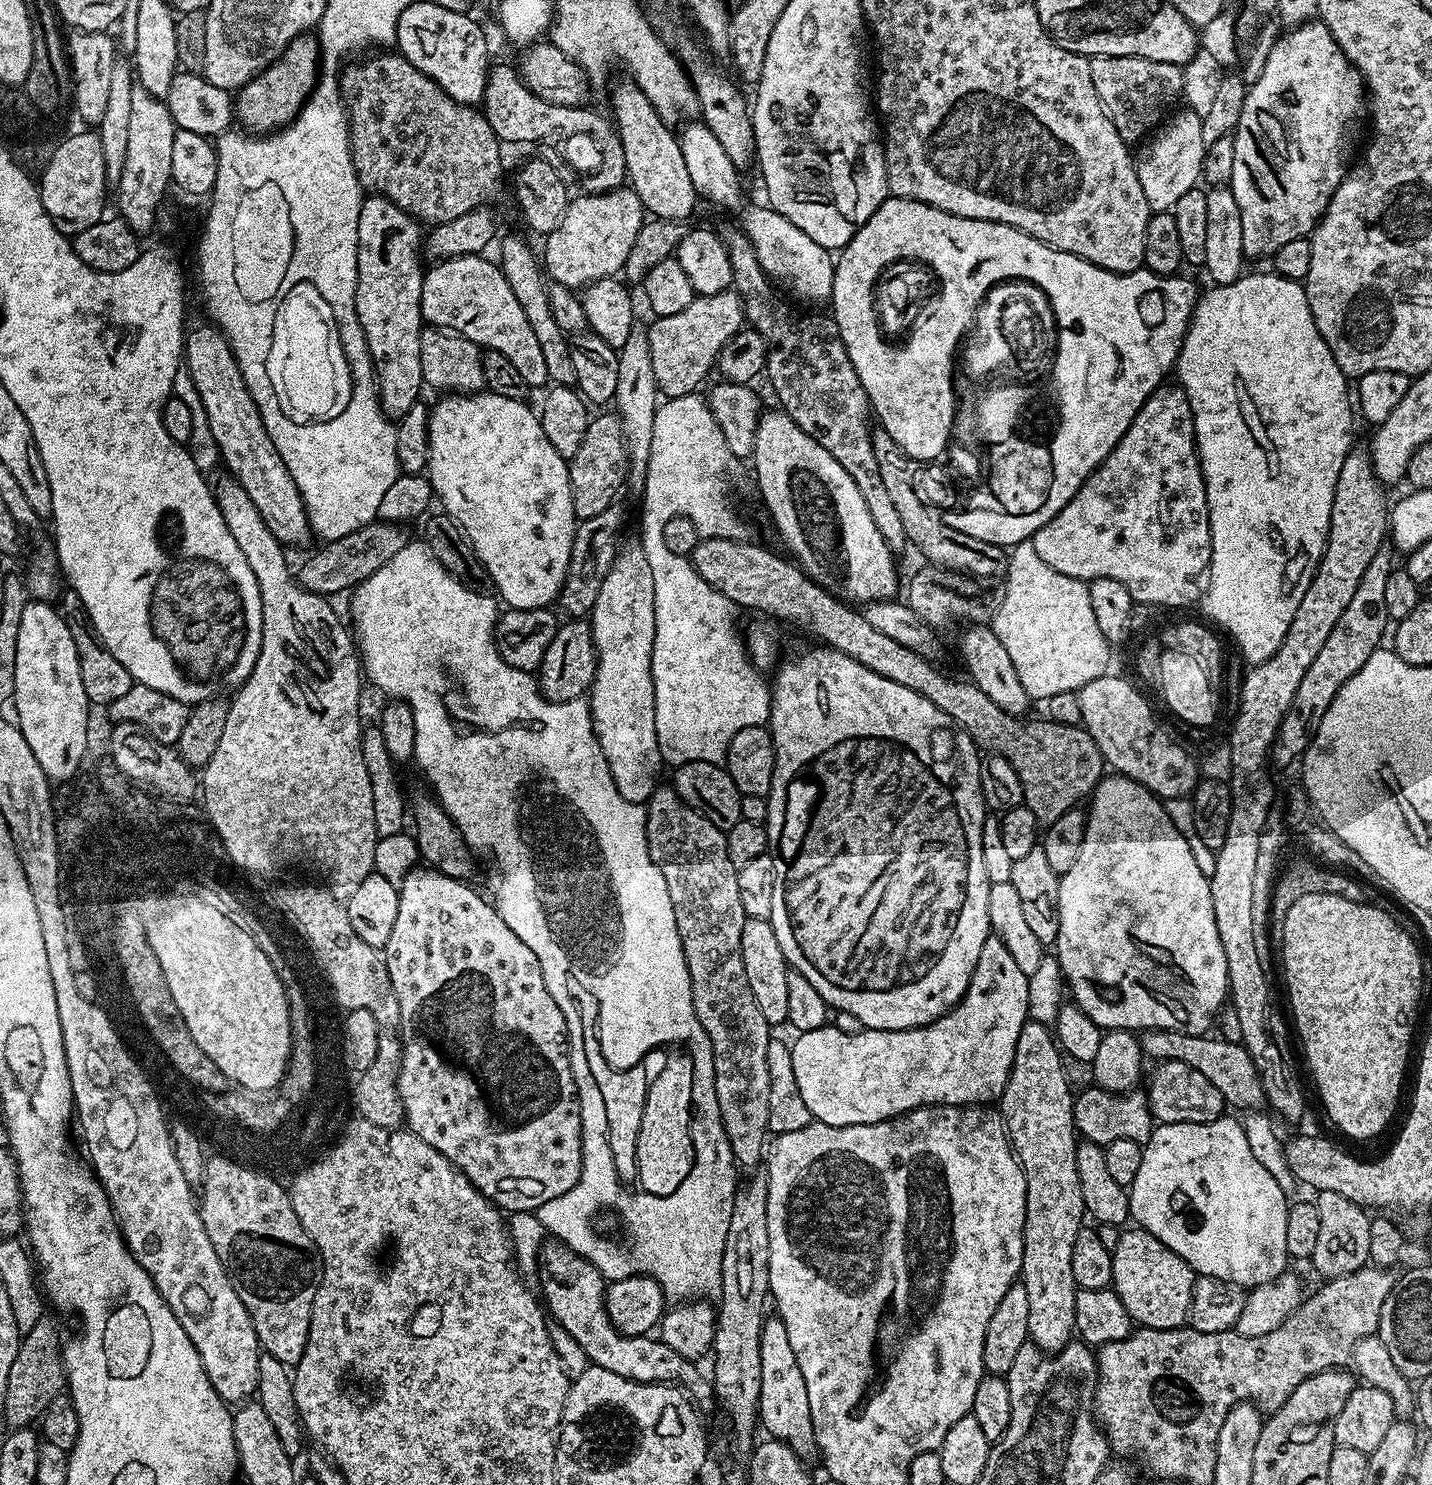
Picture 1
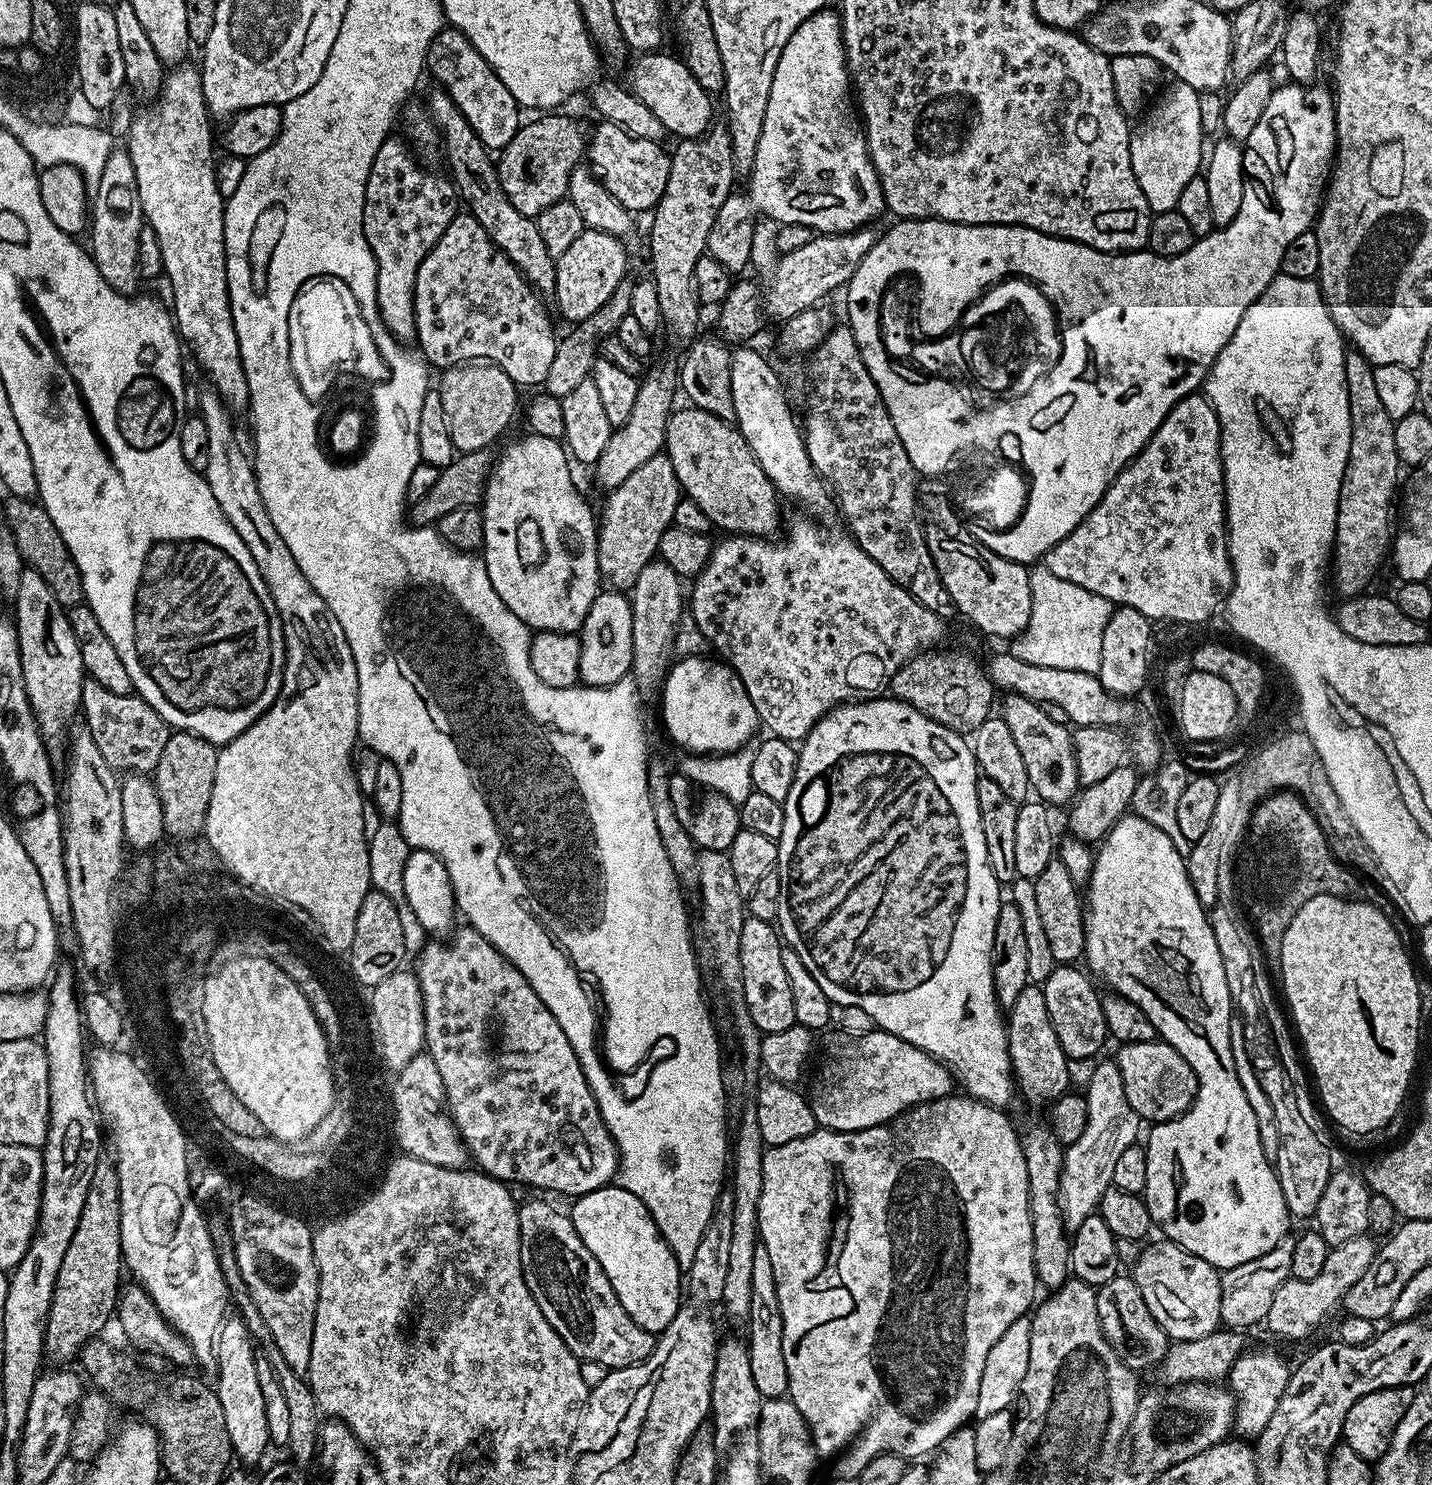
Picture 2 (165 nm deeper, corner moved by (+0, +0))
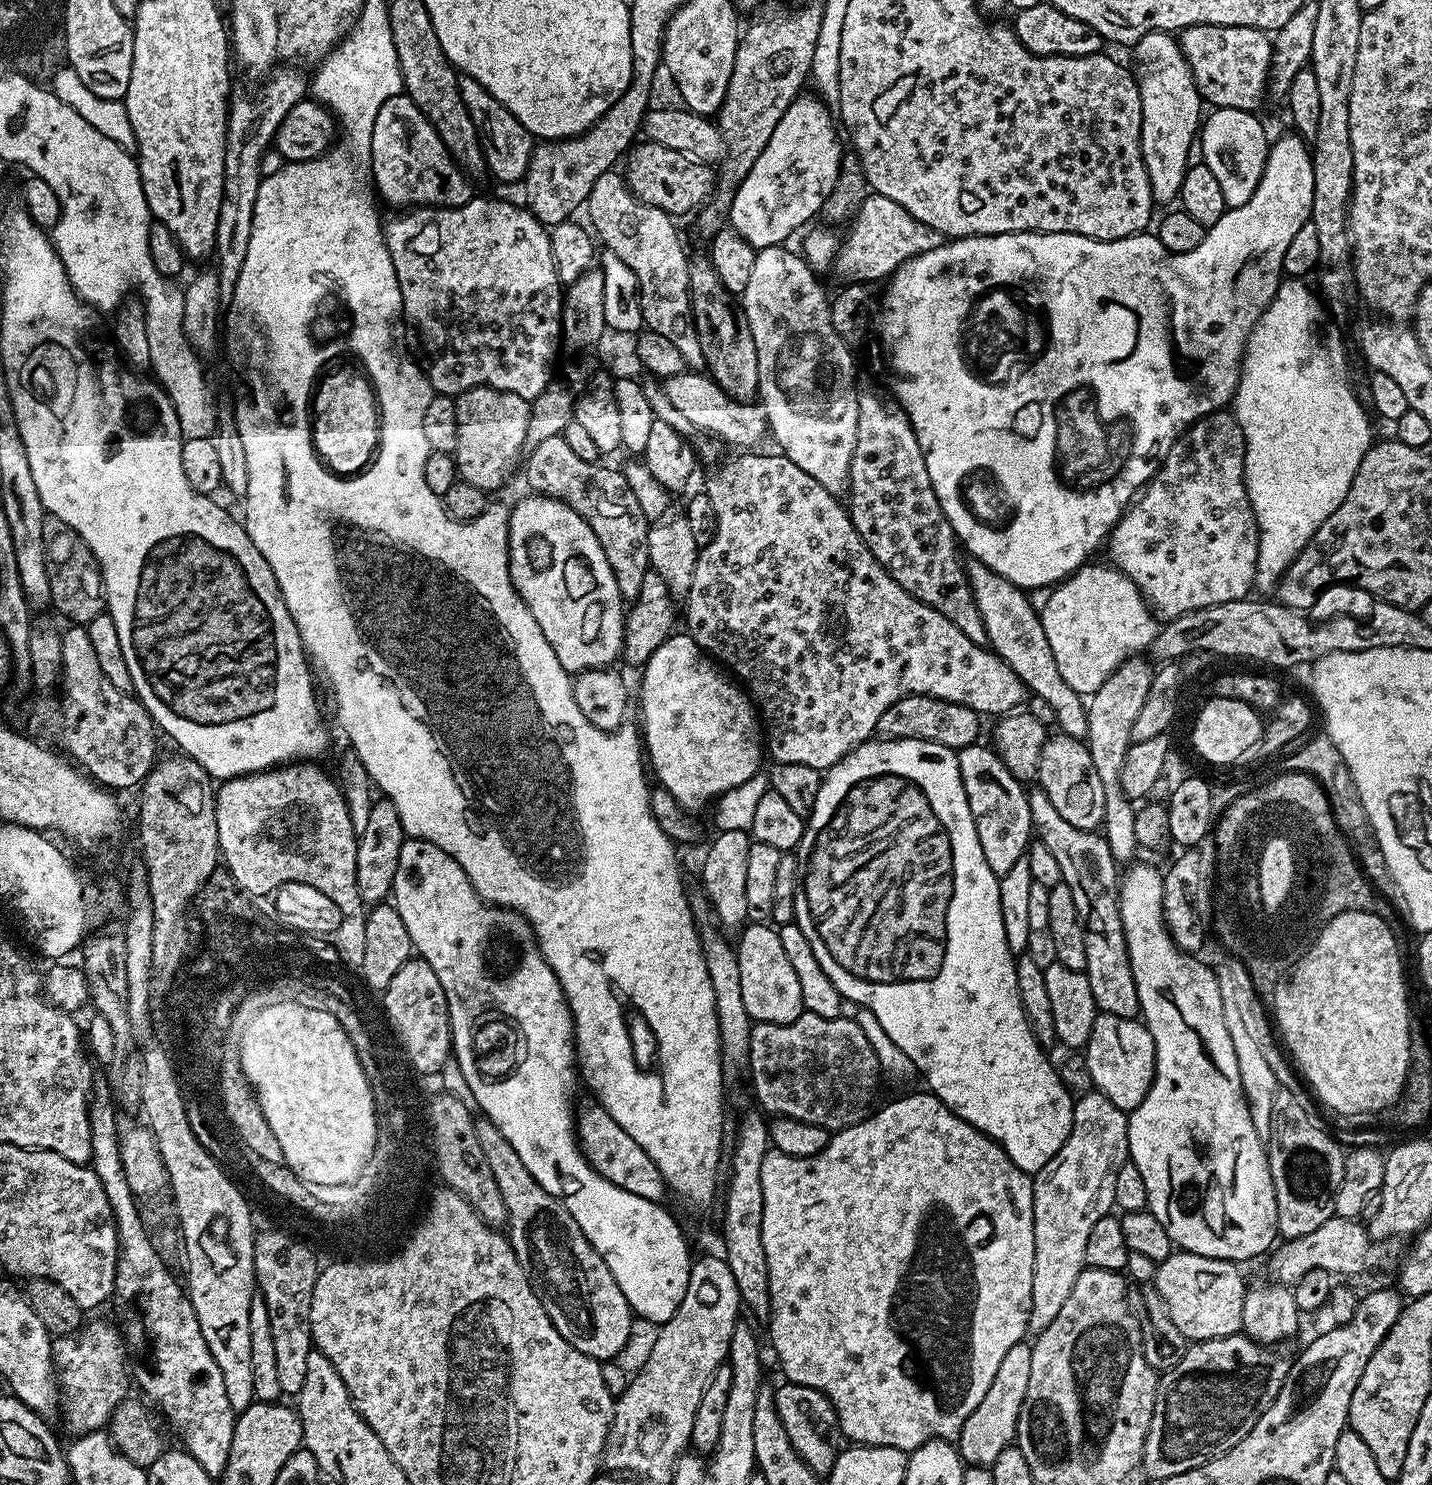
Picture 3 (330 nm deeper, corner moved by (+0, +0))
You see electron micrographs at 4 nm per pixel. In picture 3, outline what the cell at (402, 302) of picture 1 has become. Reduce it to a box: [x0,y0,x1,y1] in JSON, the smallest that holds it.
[370,94,474,210]

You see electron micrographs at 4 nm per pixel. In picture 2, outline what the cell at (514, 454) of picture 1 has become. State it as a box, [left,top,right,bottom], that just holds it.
[482,434,602,633]

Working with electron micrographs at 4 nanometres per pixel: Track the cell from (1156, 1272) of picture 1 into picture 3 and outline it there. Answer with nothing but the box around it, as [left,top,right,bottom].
[1154,1250,1246,1342]

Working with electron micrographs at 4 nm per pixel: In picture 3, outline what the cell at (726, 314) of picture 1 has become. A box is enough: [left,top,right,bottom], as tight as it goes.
[830,194,946,285]

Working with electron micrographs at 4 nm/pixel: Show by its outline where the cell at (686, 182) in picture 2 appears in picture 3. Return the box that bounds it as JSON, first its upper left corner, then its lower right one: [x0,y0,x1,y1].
[696,2,823,238]

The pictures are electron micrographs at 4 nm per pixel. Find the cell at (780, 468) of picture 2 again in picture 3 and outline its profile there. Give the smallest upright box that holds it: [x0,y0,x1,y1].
[688,259,760,402]

